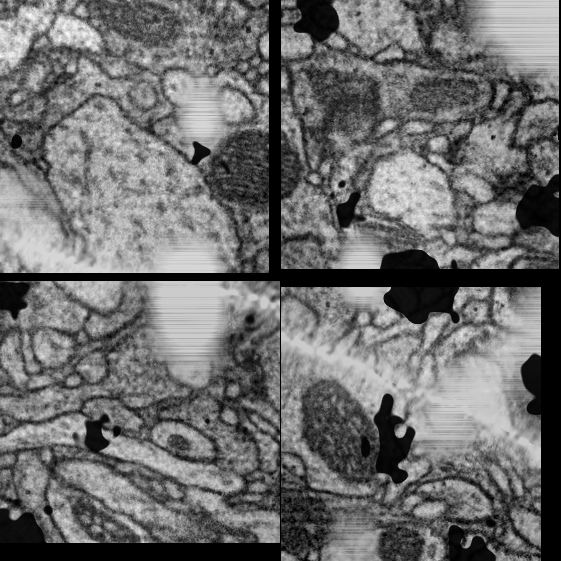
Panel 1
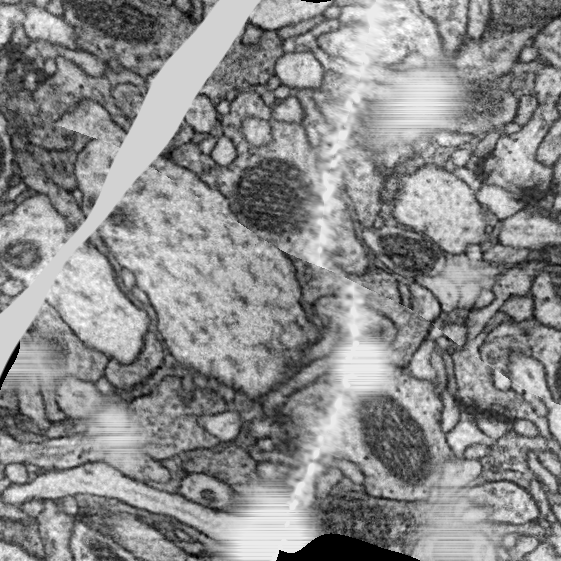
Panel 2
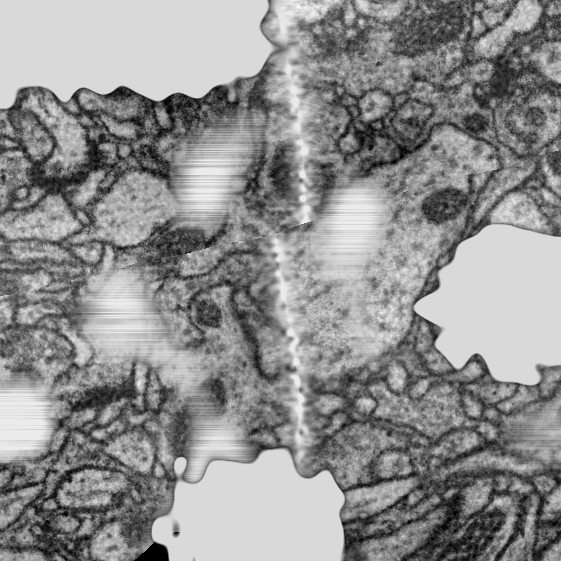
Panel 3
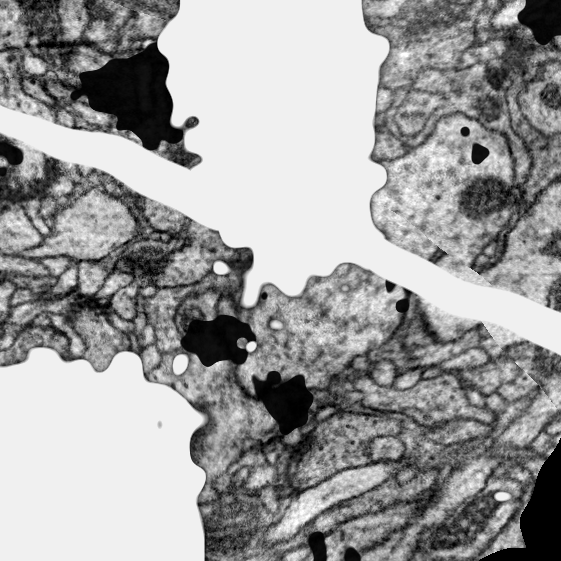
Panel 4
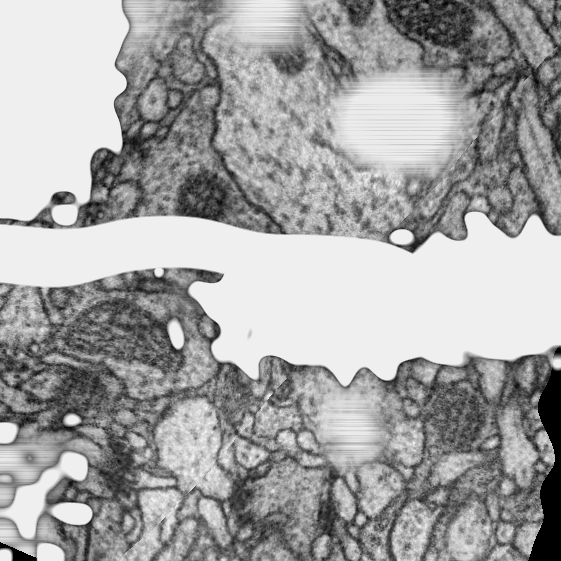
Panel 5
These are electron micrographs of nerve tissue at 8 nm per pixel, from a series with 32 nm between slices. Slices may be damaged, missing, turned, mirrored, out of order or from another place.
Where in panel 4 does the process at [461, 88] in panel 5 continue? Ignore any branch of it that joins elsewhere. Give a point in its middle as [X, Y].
[486, 380]

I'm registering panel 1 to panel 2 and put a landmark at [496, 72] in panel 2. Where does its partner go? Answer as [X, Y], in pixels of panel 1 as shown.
[468, 57]

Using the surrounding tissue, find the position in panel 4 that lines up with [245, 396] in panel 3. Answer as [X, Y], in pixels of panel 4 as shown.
[233, 415]

